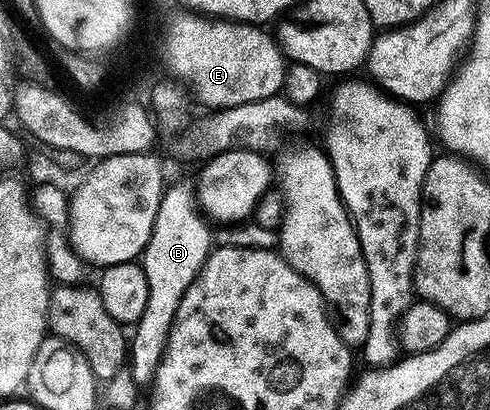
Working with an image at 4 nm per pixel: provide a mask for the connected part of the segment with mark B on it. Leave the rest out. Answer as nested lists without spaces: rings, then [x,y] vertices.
[[[191,184],[176,185],[173,189],[171,186],[165,192],[154,223],[154,235],[142,258],[146,279],[150,279],[150,303],[146,303],[146,315],[142,315],[140,322],[134,326],[130,341],[130,372],[138,387],[148,387],[155,382],[158,367],[170,343],[170,331],[176,322],[178,307],[182,307],[186,291],[190,291],[214,252],[214,229],[211,227]]]

